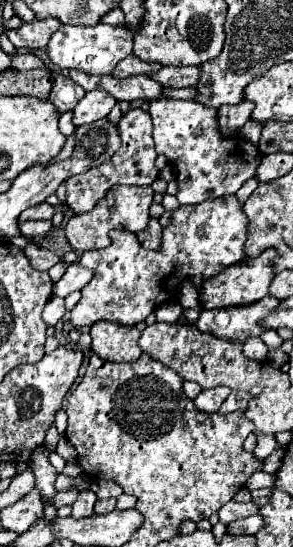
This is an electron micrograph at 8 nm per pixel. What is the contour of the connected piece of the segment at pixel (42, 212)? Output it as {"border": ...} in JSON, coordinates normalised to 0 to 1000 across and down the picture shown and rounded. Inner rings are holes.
{"border":[[[147,367],[140,375],[119,375],[119,378],[106,378],[106,382],[85,382],[85,386],[72,389],[65,404],[78,408],[78,404],[99,404],[99,400],[174,400],[181,389],[188,389],[188,378]]]}

